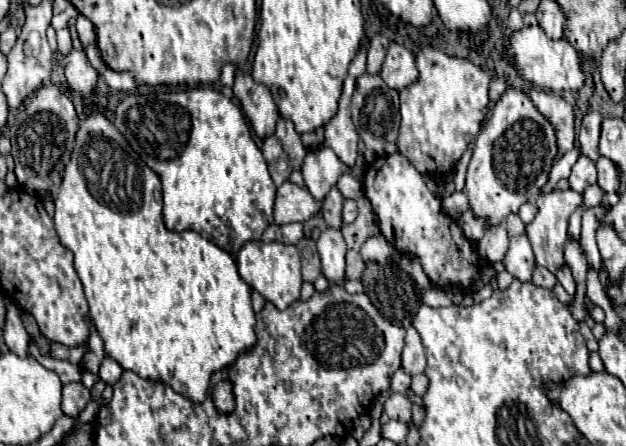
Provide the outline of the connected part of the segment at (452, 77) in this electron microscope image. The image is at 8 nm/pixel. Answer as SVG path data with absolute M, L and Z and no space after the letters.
M424 46L416 54L418 80L400 92L400 134L398 152L422 174L450 172L468 146L474 142L490 112L490 72L482 70L468 58L448 56L446 52Z

